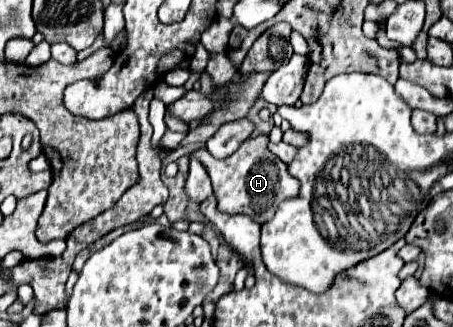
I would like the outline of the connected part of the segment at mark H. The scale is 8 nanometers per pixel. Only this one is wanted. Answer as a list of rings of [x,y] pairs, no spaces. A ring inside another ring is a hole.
[[[268,135],[250,137],[238,151],[234,151],[226,159],[212,157],[208,149],[196,149],[190,153],[190,159],[198,159],[212,179],[218,211],[228,215],[246,213],[252,221],[264,225],[266,221],[270,221],[270,217],[274,217],[282,201],[298,195],[298,181],[290,177],[288,165],[284,161],[278,161],[278,157],[270,153],[268,143]]]

